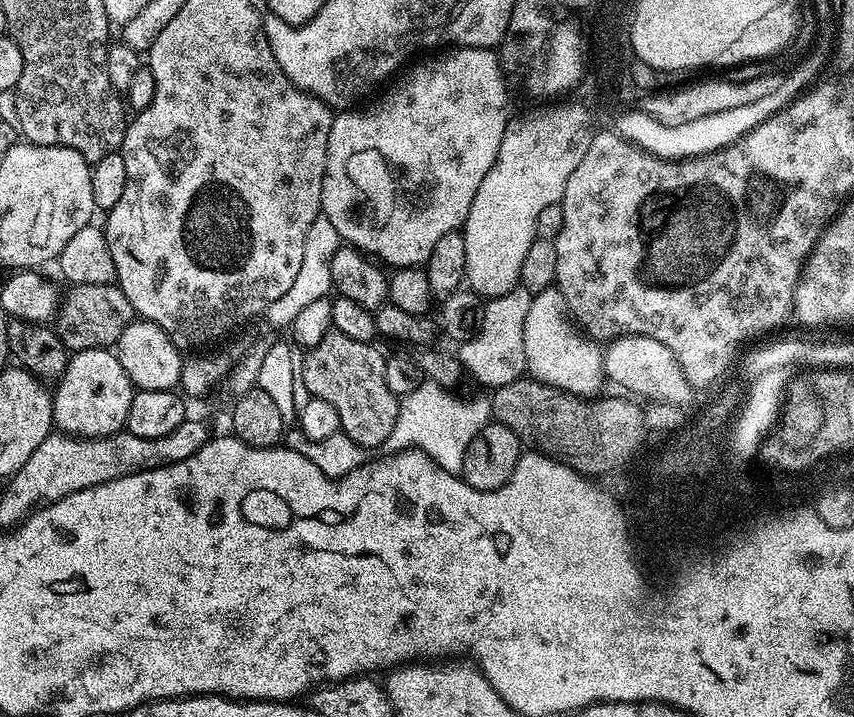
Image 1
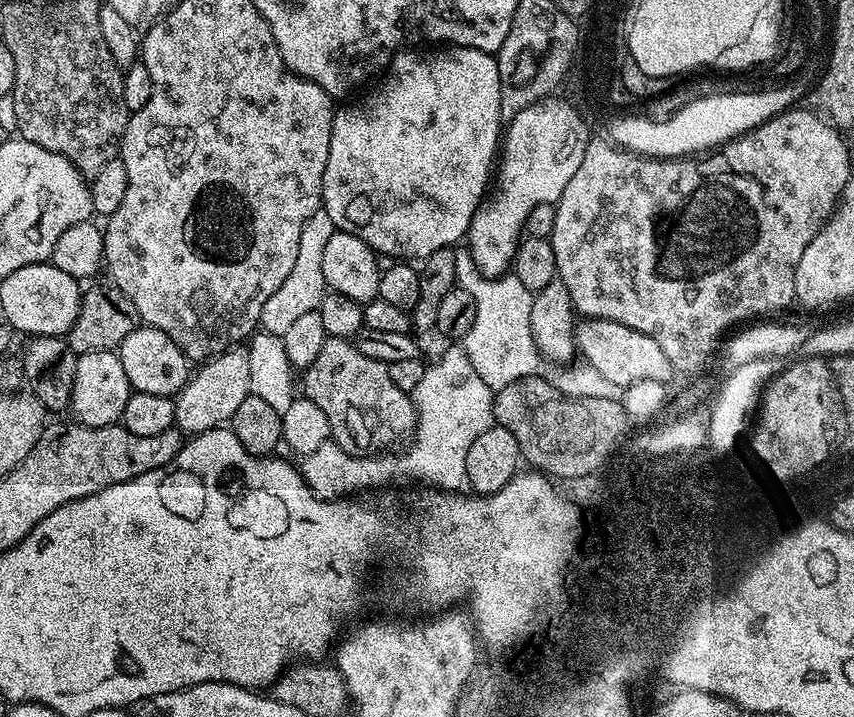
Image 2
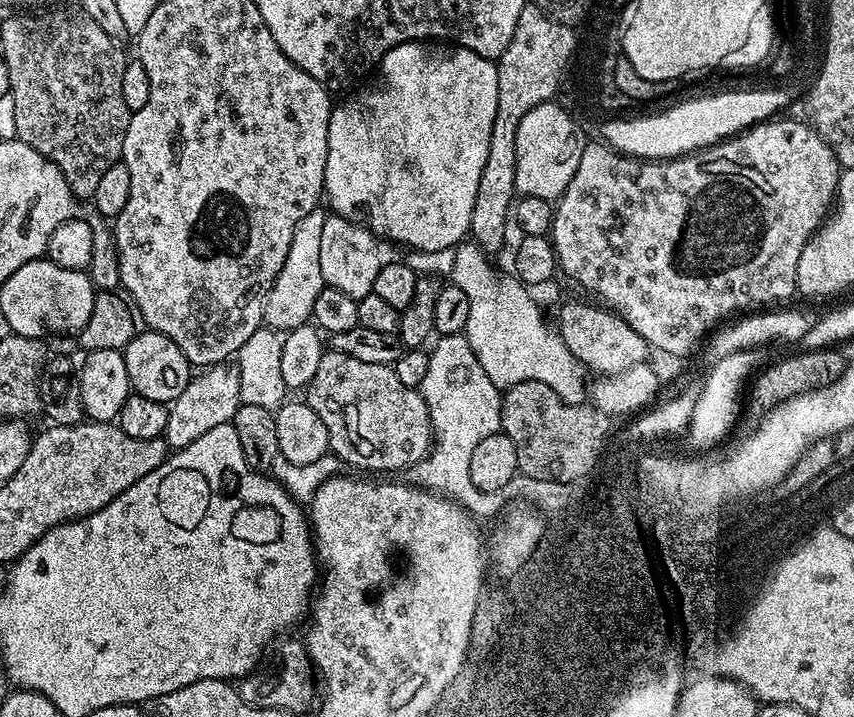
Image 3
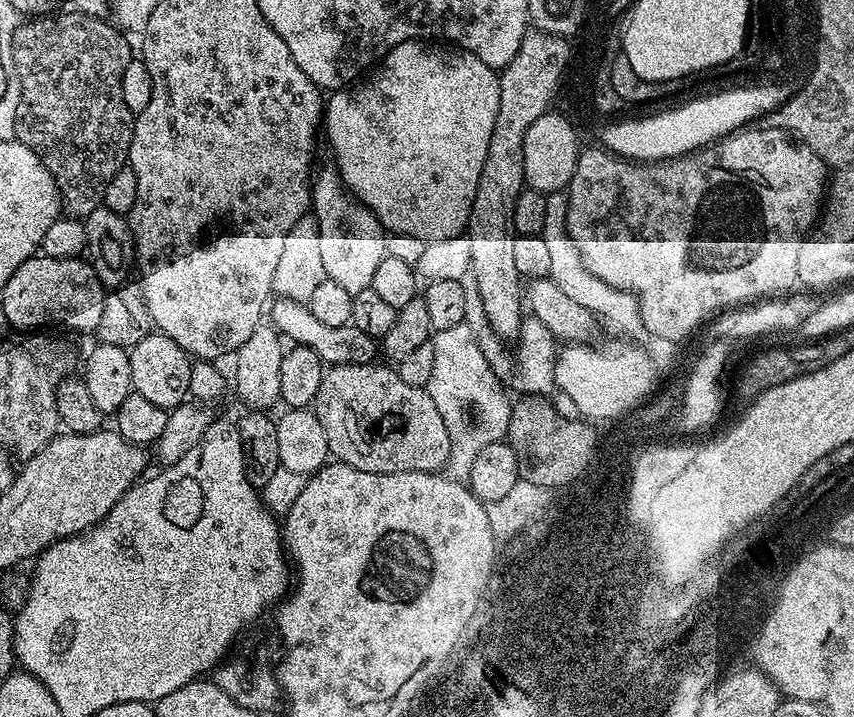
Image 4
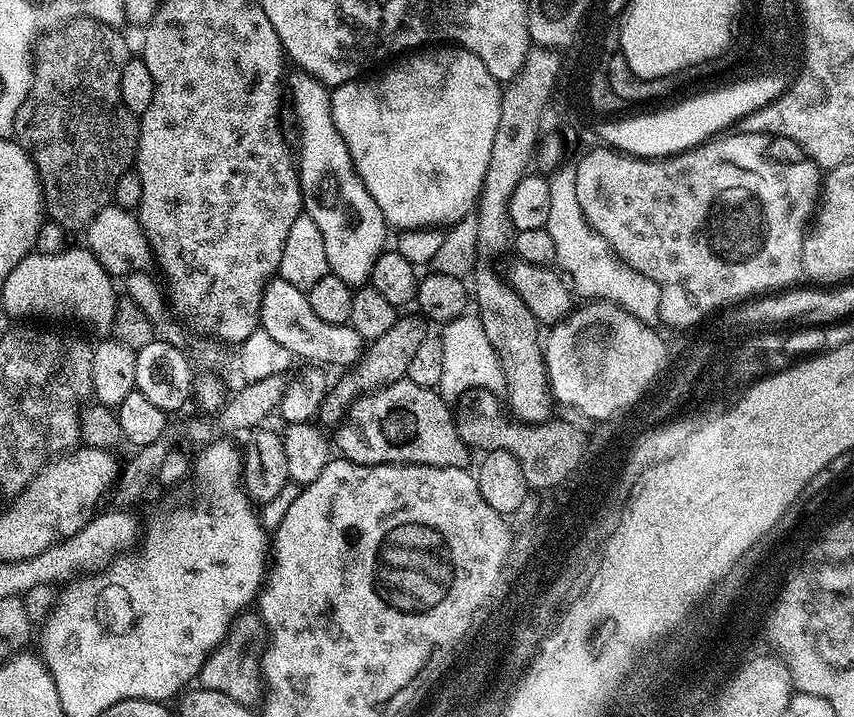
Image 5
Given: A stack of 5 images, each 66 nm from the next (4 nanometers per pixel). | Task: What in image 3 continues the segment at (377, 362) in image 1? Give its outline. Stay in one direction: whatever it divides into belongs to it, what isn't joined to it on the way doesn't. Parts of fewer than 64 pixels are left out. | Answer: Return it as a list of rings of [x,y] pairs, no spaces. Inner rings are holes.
[[[329,349],[304,395],[326,425],[329,451],[349,467],[403,471],[431,451],[434,437],[429,408],[419,389],[404,386],[389,364],[361,362]]]

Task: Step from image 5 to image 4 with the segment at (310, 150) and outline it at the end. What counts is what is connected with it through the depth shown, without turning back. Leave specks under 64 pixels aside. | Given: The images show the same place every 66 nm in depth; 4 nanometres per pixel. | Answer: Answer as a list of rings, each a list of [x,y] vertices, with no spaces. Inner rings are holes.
[[[328,166],[315,173],[311,181],[312,203],[311,211],[318,224],[321,237],[319,253],[322,254],[322,270],[327,279],[338,282],[345,290],[352,293],[361,292],[372,287],[374,273],[378,271],[381,244],[380,232],[385,229],[380,220],[369,208],[357,202],[352,193],[344,186],[340,173],[335,167]]]

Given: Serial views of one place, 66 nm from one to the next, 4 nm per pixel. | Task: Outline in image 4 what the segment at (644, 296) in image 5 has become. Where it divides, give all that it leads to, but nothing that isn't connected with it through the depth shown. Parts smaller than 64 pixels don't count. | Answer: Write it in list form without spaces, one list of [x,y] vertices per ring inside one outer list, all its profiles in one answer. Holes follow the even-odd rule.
[[[552,192],[547,195],[546,217],[541,232],[543,240],[550,251],[551,279],[556,286],[561,287],[566,298],[573,299],[578,306],[590,310],[593,315],[608,320],[624,332],[640,332],[640,303],[628,292],[618,290],[609,283],[595,278],[584,266],[580,255],[571,239],[568,237],[568,200],[565,193]]]

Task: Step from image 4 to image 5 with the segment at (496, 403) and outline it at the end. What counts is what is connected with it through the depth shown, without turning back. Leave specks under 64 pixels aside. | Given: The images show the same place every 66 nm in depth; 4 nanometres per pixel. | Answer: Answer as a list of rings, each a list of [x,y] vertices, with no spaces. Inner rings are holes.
[[[467,315],[459,316],[458,319],[443,325],[439,333],[442,342],[442,378],[438,391],[448,402],[465,396],[475,388],[493,394],[503,393],[506,389],[506,378],[502,374],[498,354],[494,354],[494,346],[490,346],[490,338],[486,338],[482,322],[478,318],[468,319]]]

